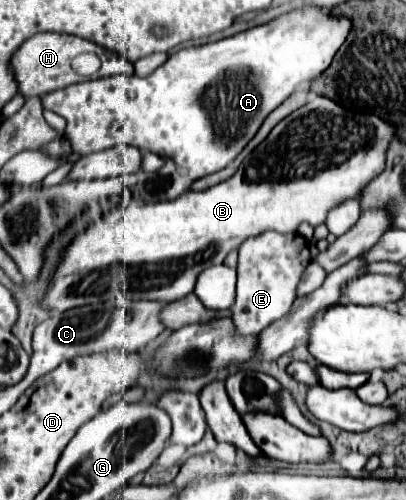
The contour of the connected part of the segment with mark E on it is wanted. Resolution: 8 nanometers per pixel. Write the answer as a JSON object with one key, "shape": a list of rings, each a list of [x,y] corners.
{"shape":[[[263,232],[259,236],[253,236],[245,240],[239,248],[239,266],[237,266],[237,300],[231,308],[231,318],[235,322],[235,330],[239,334],[259,334],[275,322],[277,318],[283,318],[289,310],[291,304],[297,298],[297,284],[305,272],[305,268],[311,262],[311,252],[309,244],[301,234],[279,234],[279,232]]]}

